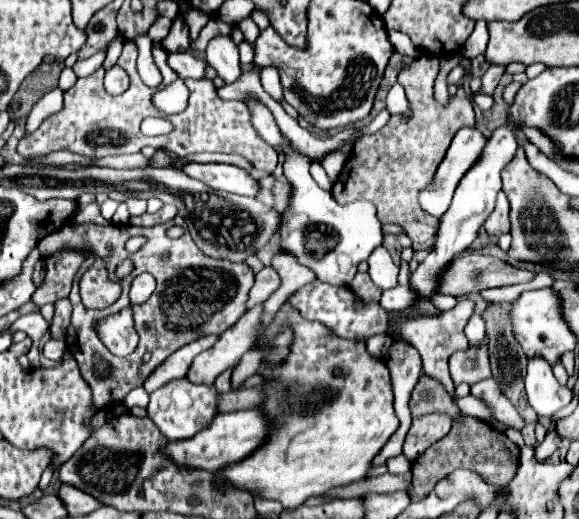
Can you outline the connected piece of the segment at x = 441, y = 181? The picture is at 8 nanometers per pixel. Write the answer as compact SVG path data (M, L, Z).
M463 126L455 134L455 142L451 142L443 162L439 164L431 186L419 194L421 208L427 210L427 214L443 216L447 212L459 180L479 160L483 146L485 136L477 128Z

